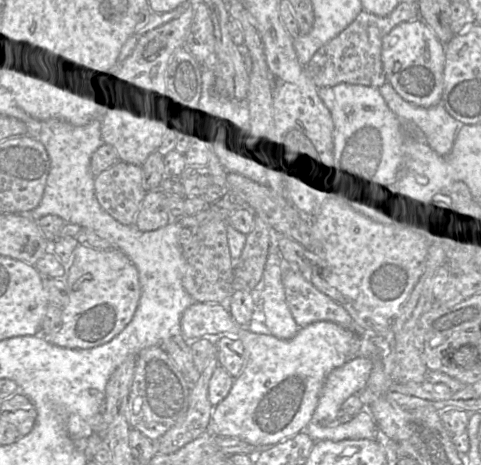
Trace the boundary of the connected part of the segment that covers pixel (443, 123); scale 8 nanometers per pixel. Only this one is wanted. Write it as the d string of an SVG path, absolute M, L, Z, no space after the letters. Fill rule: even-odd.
M389 83L379 87L379 91L397 117L413 122L423 131L427 144L435 152L442 156L451 152L463 123L453 118L441 103L431 107L417 106L404 100Z

